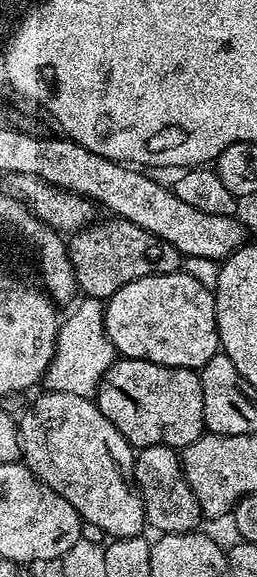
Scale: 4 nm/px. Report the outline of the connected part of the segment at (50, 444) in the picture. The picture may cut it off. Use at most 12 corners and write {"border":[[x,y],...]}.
{"border":[[44,390],[22,462],[111,539],[147,523],[136,452],[91,397]]}

